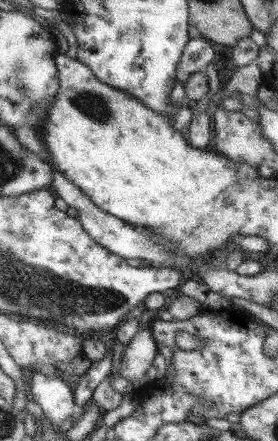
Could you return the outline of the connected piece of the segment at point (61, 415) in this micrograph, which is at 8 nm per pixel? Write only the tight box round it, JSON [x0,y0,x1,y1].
[27,370,75,425]

